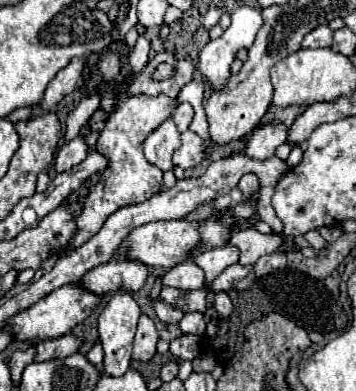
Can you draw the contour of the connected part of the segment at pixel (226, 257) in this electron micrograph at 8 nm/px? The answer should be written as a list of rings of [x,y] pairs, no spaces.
[[[231,243],[223,245],[223,247],[213,247],[209,251],[203,251],[199,255],[193,257],[193,261],[205,271],[205,283],[207,283],[207,307],[213,307],[213,289],[211,283],[213,279],[225,271],[229,265],[239,261],[239,251],[237,247],[233,247]]]

